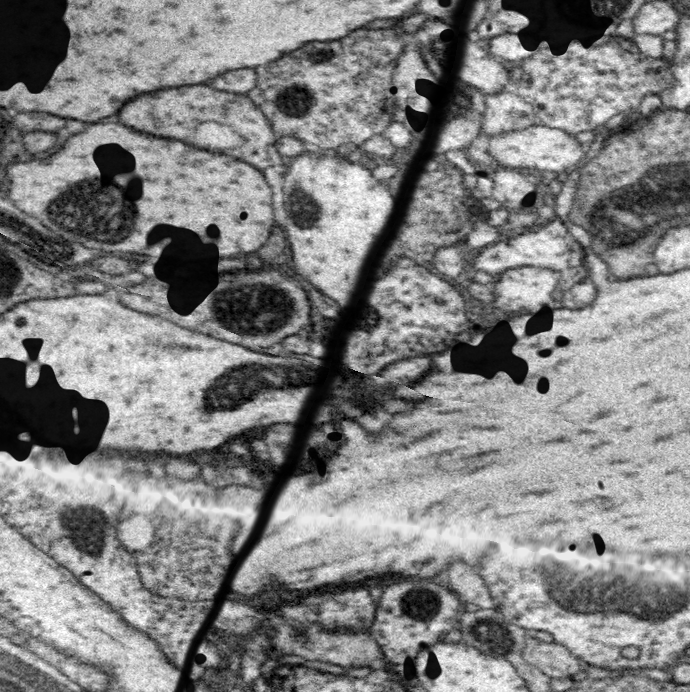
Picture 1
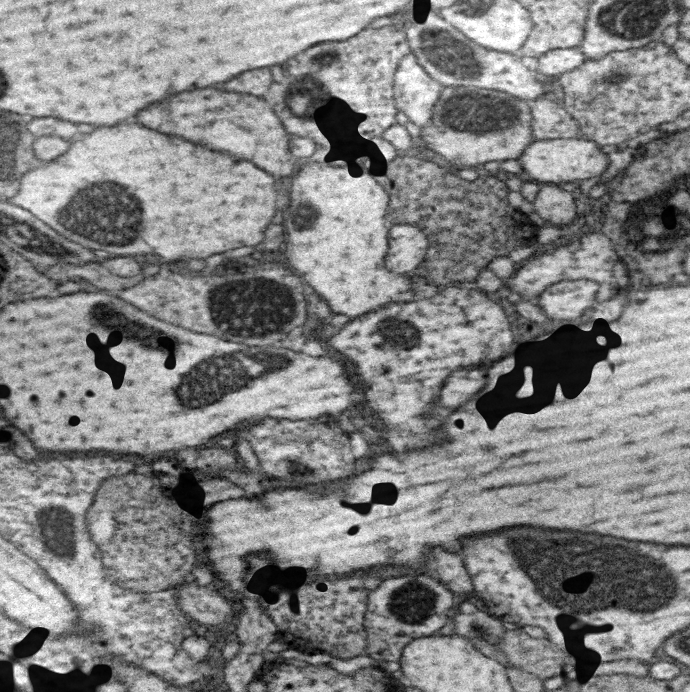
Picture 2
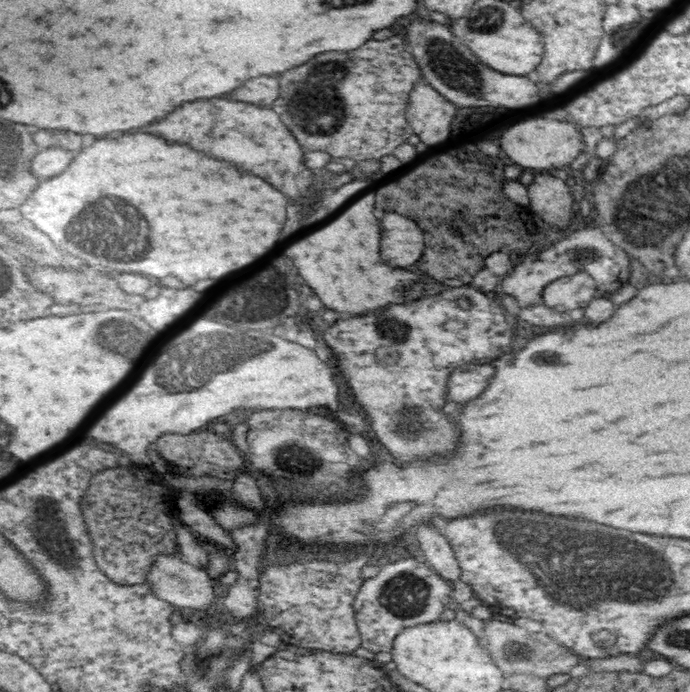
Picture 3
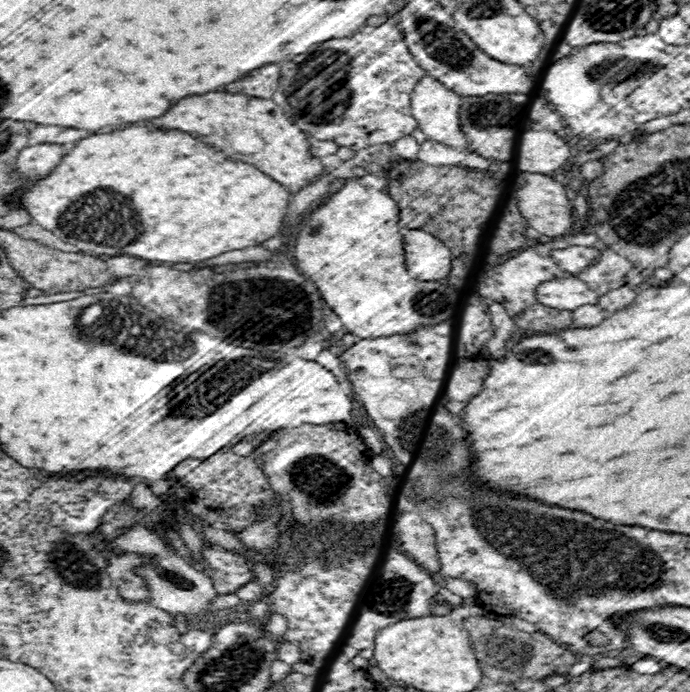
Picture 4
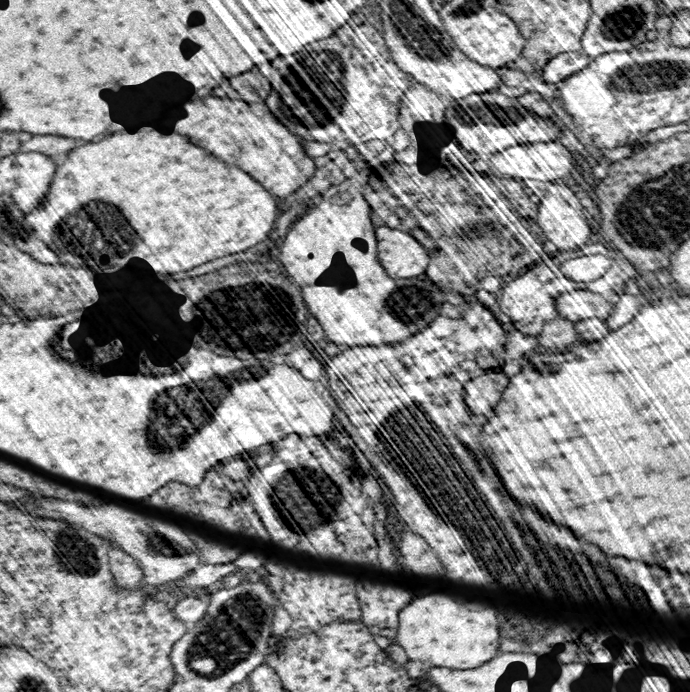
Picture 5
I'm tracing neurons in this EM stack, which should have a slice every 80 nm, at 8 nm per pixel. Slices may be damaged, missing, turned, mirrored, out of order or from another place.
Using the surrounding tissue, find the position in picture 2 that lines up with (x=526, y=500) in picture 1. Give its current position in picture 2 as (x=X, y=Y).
(x=538, y=502)

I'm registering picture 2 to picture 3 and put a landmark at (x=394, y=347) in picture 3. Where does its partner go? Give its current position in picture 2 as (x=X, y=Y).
(x=398, y=353)

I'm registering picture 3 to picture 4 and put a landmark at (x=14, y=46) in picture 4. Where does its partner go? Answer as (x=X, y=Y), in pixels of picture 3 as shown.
(x=15, y=50)

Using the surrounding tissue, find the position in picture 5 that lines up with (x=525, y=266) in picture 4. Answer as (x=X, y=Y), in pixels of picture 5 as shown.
(x=540, y=277)

